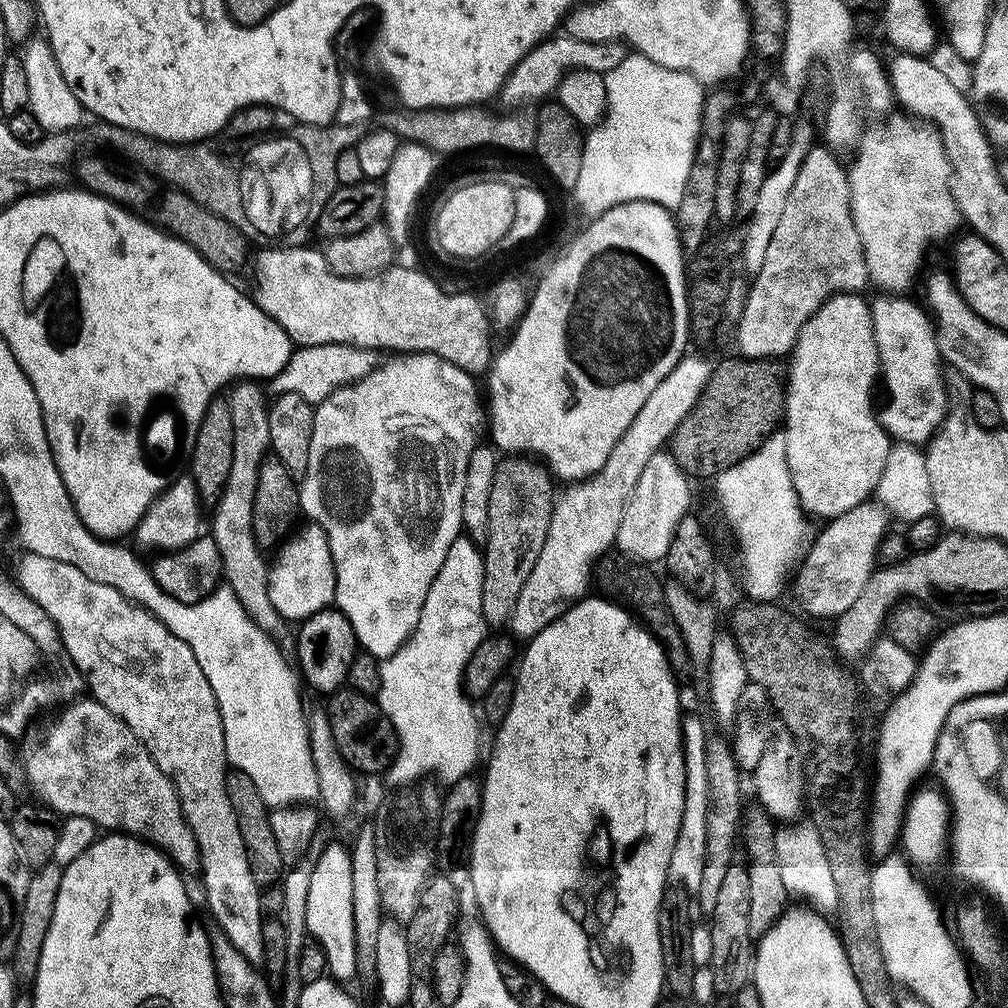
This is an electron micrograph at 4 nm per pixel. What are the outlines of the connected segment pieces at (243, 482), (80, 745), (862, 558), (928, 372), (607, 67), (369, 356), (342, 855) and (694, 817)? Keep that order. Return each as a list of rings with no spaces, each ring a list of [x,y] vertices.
[[[236,382],[231,385],[226,399],[230,406],[230,419],[234,422],[234,458],[230,461],[230,478],[222,490],[220,500],[214,505],[210,534],[220,551],[223,579],[234,590],[246,614],[262,631],[273,638],[280,638],[286,627],[283,616],[274,610],[268,594],[269,561],[256,544],[252,529],[254,494],[258,490],[258,474],[270,452],[272,439],[268,424],[268,404],[259,383]]]
[[[77,698],[61,712],[64,713],[57,718],[56,724],[50,725],[48,733],[24,758],[22,756],[22,773],[27,787],[32,787],[33,794],[37,796],[35,799],[61,817],[90,818],[90,822],[94,822],[97,829],[138,836],[141,840],[156,845],[181,873],[199,873],[200,851],[184,817],[172,779],[156,765],[154,758],[150,758],[146,746],[142,746],[130,726],[126,726],[126,722],[110,714],[106,706],[91,698]]]
[[[867,500],[821,527],[794,582],[794,596],[806,613],[835,618],[855,602],[875,571],[876,552],[890,528],[888,520],[890,514],[885,506]]]
[[[880,294],[880,297],[877,298],[875,301],[874,299],[871,301],[870,307],[872,310],[872,325],[874,326],[874,342],[878,346],[878,354],[880,355],[880,371],[882,373],[882,388],[884,384],[884,388],[886,391],[888,391],[888,405],[885,406],[883,409],[882,407],[879,409],[878,415],[880,417],[880,424],[888,431],[888,435],[892,437],[893,441],[902,443],[902,444],[915,444],[917,446],[924,446],[927,445],[928,441],[931,440],[933,434],[935,434],[936,431],[940,428],[940,423],[943,422],[945,414],[948,413],[948,389],[946,387],[946,380],[943,376],[943,373],[940,374],[940,368],[942,369],[942,361],[940,358],[940,347],[938,346],[938,342],[936,341],[936,330],[934,327],[934,320],[931,315],[923,307],[920,308],[918,305],[915,304],[912,300],[907,300],[909,297],[904,294]]]
[[[567,34],[553,35],[538,43],[516,64],[514,70],[508,75],[504,87],[498,93],[498,101],[500,100],[504,105],[502,107],[508,110],[519,109],[526,106],[524,104],[528,102],[537,103],[555,91],[557,85],[560,84],[560,77],[567,71],[586,69],[600,75],[607,74],[627,55],[627,47],[620,44],[619,41],[608,44],[582,42],[581,39],[574,39]]]
[[[306,344],[297,347],[282,370],[273,376],[270,387],[273,393],[293,392],[298,398],[306,398],[313,406],[322,403],[330,394],[348,384],[357,384],[377,366],[377,353],[370,348],[358,348],[355,344]]]
[[[325,843],[324,849],[316,859],[314,872],[311,875],[310,894],[307,899],[306,926],[309,937],[324,951],[328,963],[327,975],[336,982],[350,979],[356,972],[358,953],[356,931],[354,930],[354,882],[350,878],[350,851],[345,845],[343,848],[340,844]]]
[[[685,715],[682,720],[682,751],[684,753],[684,812],[681,815],[680,829],[671,852],[668,879],[674,885],[681,884],[689,888],[692,894],[699,893],[702,882],[702,866],[706,858],[706,806],[708,805],[708,779],[705,776],[706,752],[710,733],[704,729],[704,724],[696,716]]]

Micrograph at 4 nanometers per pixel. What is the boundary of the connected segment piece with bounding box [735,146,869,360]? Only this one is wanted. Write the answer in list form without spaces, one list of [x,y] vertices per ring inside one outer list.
[[[813,146],[804,156],[798,170],[798,178],[794,178],[794,186],[786,198],[782,219],[774,229],[774,238],[770,238],[762,270],[754,273],[753,280],[756,281],[747,289],[744,308],[735,321],[739,355],[750,360],[783,357],[783,352],[785,355],[796,345],[796,339],[804,323],[831,296],[839,296],[841,292],[859,293],[860,287],[869,283],[862,242],[858,238],[858,230],[854,226],[850,210],[848,173],[845,165],[840,165],[826,149]]]

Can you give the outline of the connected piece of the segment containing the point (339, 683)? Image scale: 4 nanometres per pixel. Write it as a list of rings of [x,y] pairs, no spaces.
[[[329,606],[323,608],[322,611],[309,616],[307,620],[299,625],[300,633],[296,636],[296,660],[300,663],[299,675],[304,675],[303,683],[313,688],[316,692],[324,692],[323,694],[331,694],[339,692],[345,687],[348,679],[348,671],[350,670],[350,662],[355,658],[358,645],[356,643],[356,635],[350,626],[350,622],[335,607]]]

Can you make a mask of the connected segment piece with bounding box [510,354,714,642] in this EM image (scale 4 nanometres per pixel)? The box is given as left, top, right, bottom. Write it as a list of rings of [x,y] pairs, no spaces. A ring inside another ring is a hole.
[[[683,356],[674,370],[654,386],[654,394],[650,394],[642,410],[634,414],[634,422],[626,426],[604,465],[587,480],[569,483],[561,496],[559,493],[546,542],[542,542],[538,562],[534,562],[534,570],[530,570],[530,578],[526,578],[522,594],[518,594],[518,606],[514,606],[510,621],[513,637],[521,636],[524,642],[531,640],[543,628],[550,626],[550,622],[563,616],[573,604],[580,603],[589,595],[588,580],[590,584],[597,561],[616,543],[624,508],[632,497],[634,486],[638,486],[638,478],[642,478],[642,470],[646,470],[646,462],[667,445],[664,443],[671,436],[677,435],[678,422],[682,422],[698,402],[712,376],[713,367],[713,361],[704,356]]]

